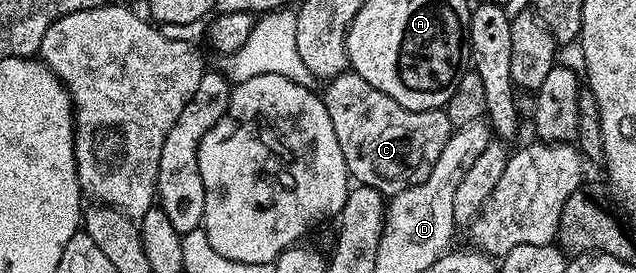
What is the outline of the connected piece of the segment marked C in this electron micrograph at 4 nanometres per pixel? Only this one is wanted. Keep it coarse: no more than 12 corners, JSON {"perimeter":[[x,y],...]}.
{"perimeter":[[353,70],[324,91],[346,171],[383,194],[424,182],[451,134]]}

